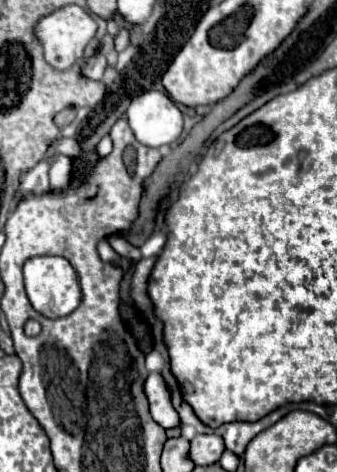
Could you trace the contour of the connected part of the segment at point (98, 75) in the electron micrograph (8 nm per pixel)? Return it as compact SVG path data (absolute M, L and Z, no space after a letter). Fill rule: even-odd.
M97 52L97 54L93 54L93 56L87 60L87 64L85 64L85 68L83 68L83 74L85 74L87 78L101 80L105 68L107 68L107 60L105 60L103 54Z

